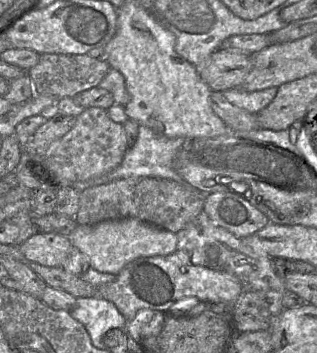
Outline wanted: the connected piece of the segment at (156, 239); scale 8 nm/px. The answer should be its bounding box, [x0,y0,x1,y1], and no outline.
[69,218,182,276]

